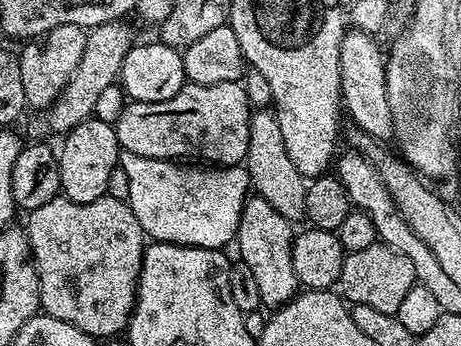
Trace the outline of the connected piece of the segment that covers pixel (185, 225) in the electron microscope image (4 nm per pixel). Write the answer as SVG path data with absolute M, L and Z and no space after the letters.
M131 152L121 153L120 167L128 174L132 214L136 214L136 222L151 241L222 250L237 237L240 214L252 192L245 167L199 166L194 162L144 158Z

